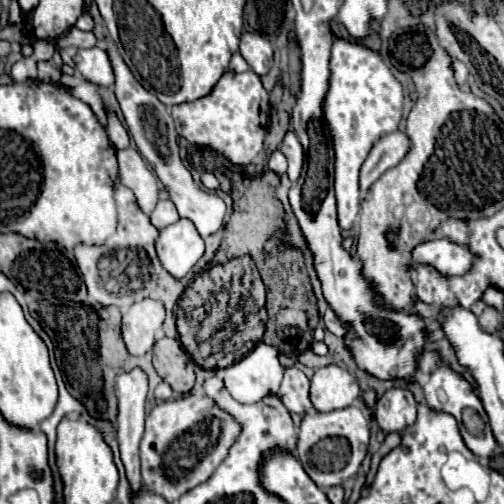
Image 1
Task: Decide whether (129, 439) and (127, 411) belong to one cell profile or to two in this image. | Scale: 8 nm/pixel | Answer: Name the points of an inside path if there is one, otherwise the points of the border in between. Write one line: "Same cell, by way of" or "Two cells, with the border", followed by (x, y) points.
Same cell, by way of (125, 427)

